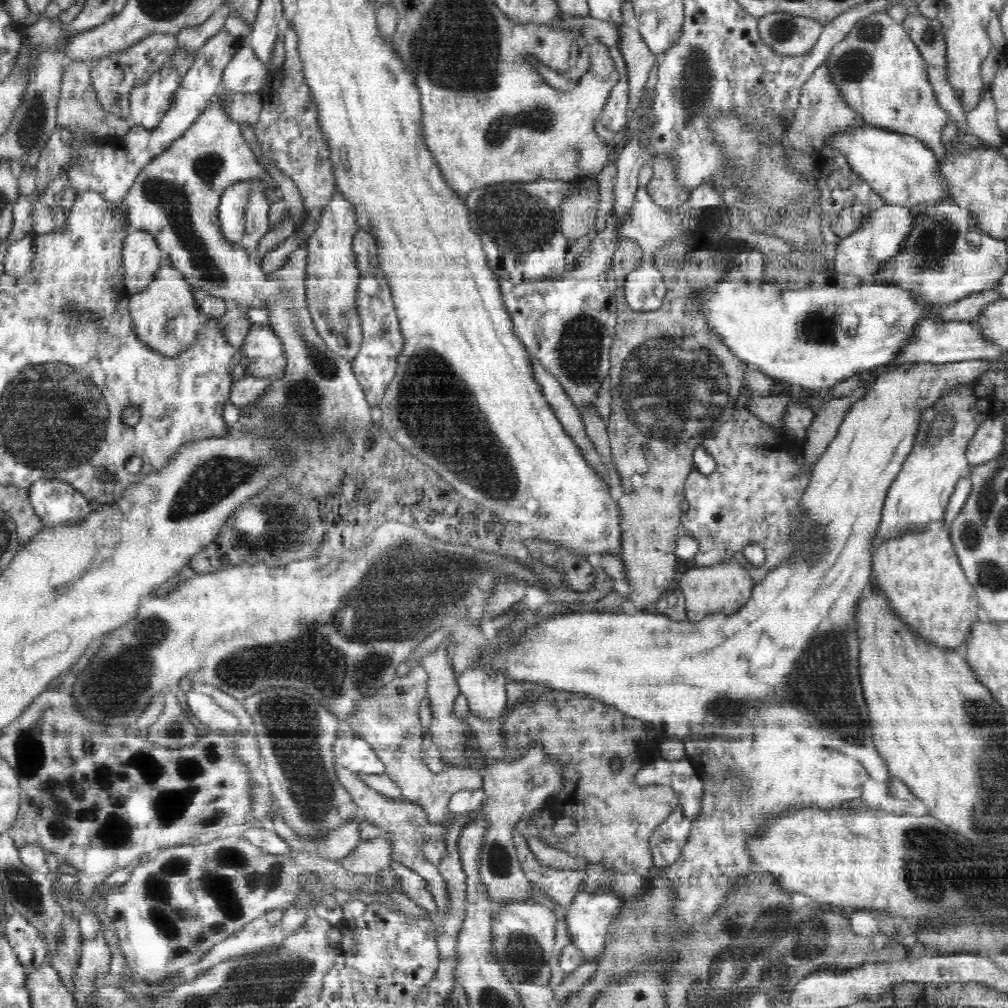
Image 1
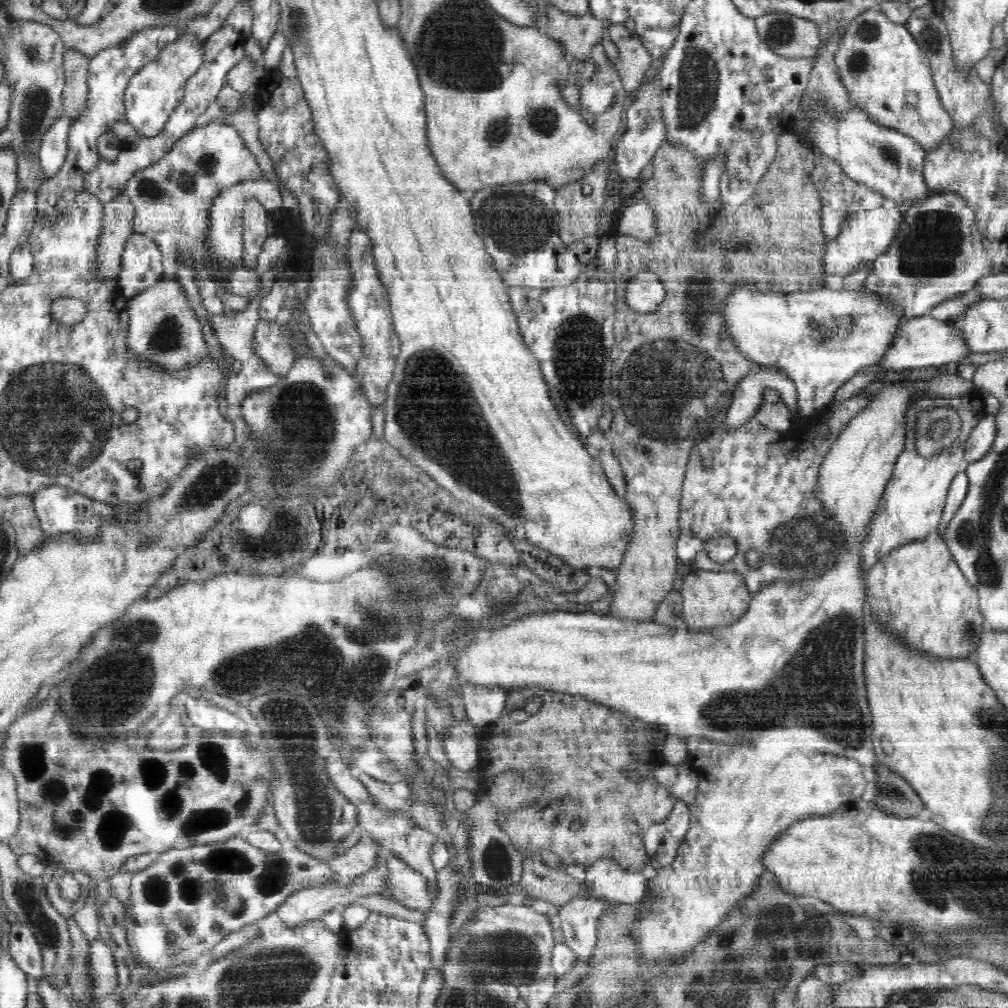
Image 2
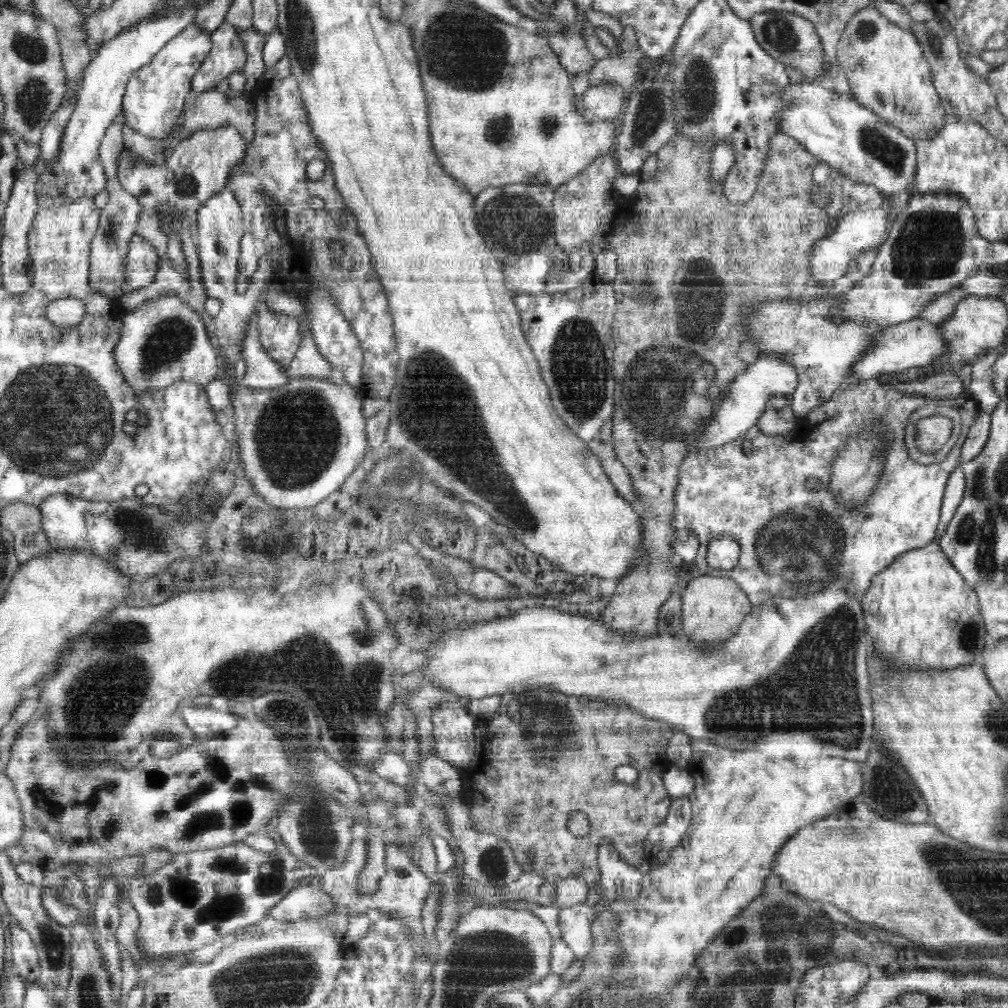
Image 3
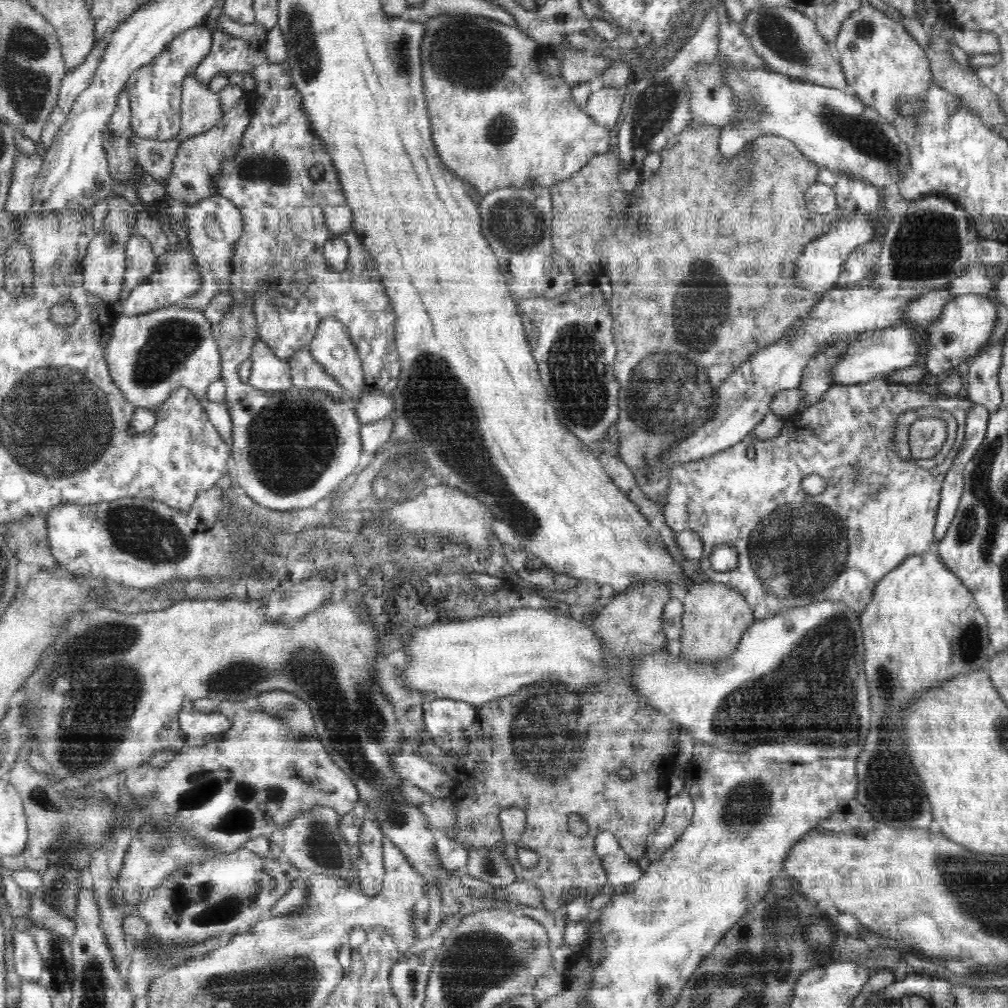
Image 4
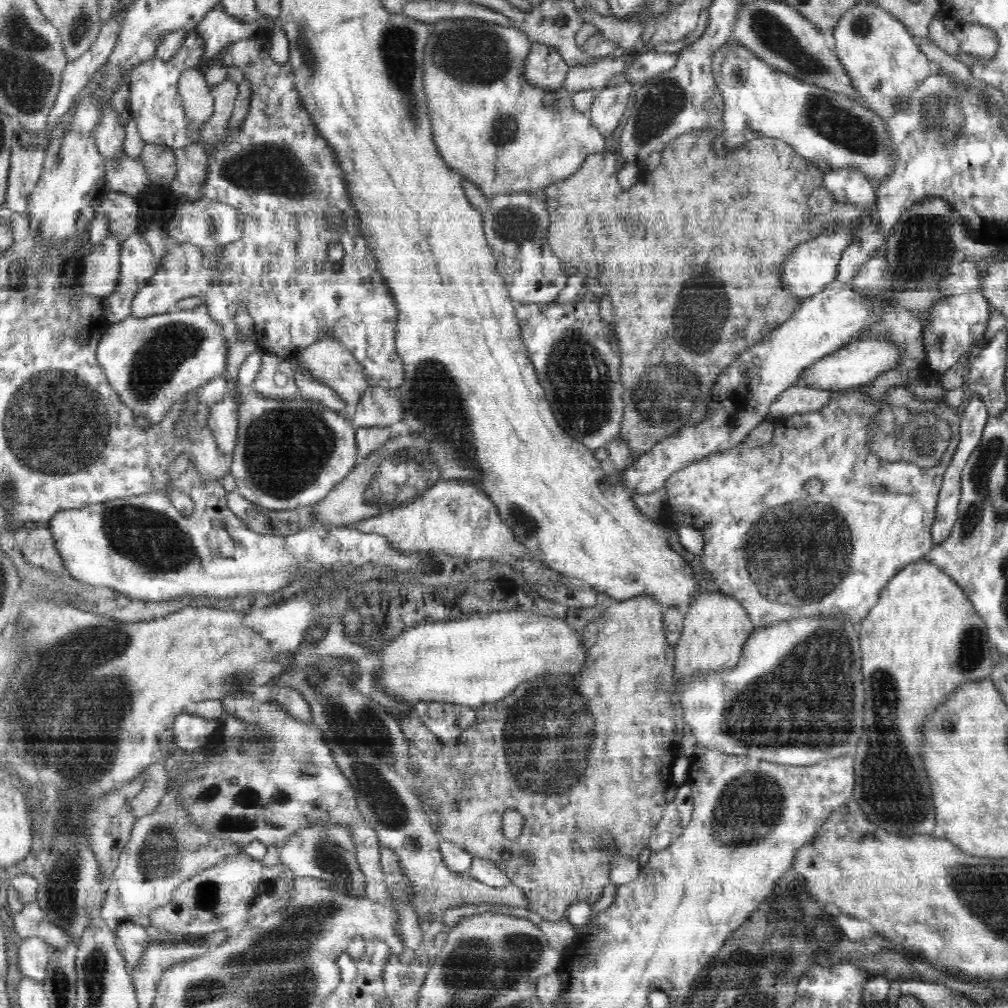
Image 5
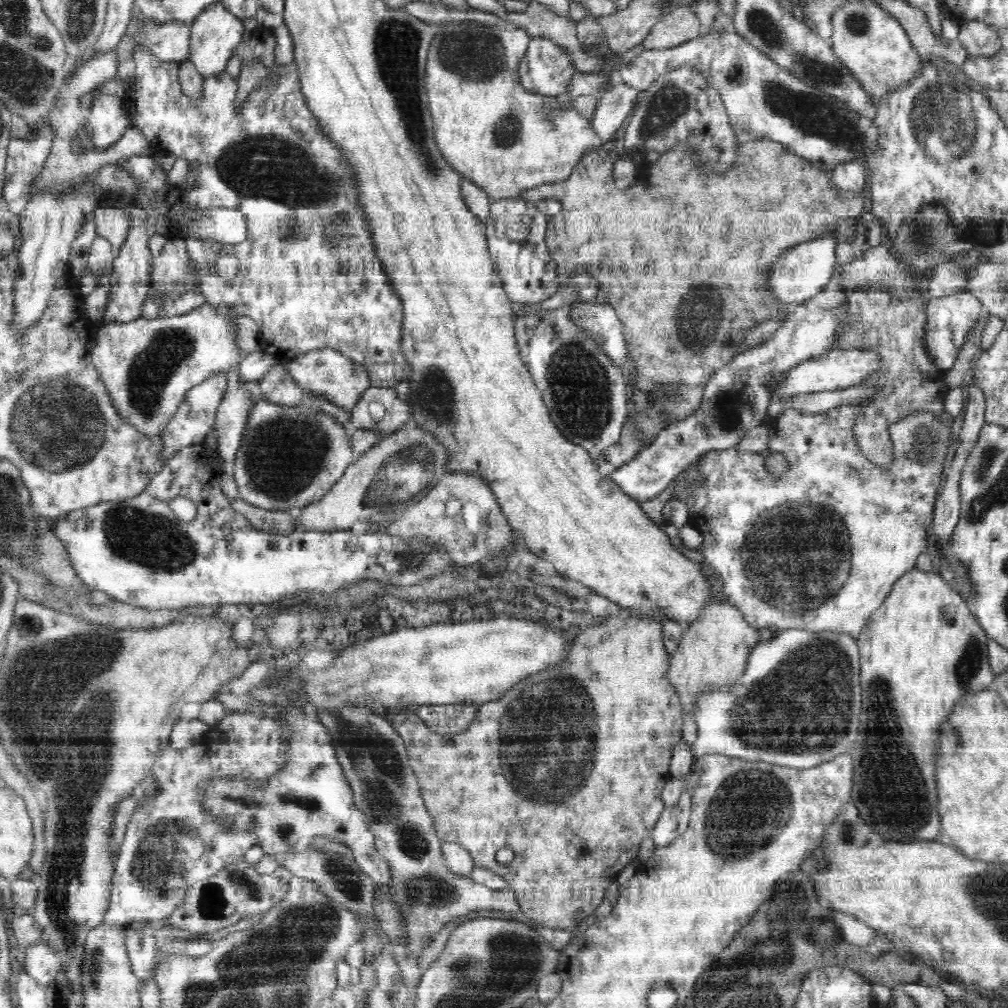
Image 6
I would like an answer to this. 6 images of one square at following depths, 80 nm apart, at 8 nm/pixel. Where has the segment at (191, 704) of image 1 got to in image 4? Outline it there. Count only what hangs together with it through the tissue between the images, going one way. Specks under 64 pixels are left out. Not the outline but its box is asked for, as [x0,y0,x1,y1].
[178,710,231,748]

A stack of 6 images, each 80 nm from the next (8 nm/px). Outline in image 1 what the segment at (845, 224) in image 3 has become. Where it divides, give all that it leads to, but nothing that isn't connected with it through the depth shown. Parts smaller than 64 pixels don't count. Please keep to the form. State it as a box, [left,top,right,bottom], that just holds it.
[830,203,914,280]

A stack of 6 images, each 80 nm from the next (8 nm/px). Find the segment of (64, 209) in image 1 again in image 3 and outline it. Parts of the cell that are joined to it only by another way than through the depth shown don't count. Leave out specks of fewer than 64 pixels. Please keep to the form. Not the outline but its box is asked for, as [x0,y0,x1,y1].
[35,4,202,208]

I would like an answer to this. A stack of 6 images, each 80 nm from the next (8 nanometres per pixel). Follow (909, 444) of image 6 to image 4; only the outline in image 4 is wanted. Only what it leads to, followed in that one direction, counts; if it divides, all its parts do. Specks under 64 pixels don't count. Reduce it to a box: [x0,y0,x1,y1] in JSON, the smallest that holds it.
[663,377,972,620]

